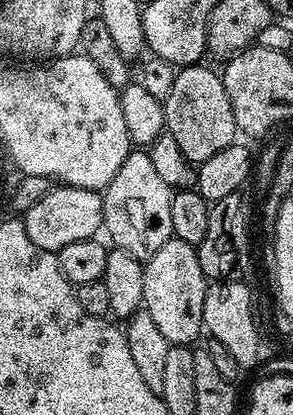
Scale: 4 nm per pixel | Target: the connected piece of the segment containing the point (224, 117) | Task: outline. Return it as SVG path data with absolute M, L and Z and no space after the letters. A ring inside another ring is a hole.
M204 64L177 69L174 88L170 88L170 96L164 102L164 124L167 133L172 134L174 140L178 140L178 148L182 148L185 156L197 164L210 160L214 152L222 152L222 148L231 146L237 141L238 131L234 112L230 108L230 96L226 96L223 77L217 71L215 74L214 71L207 70Z

